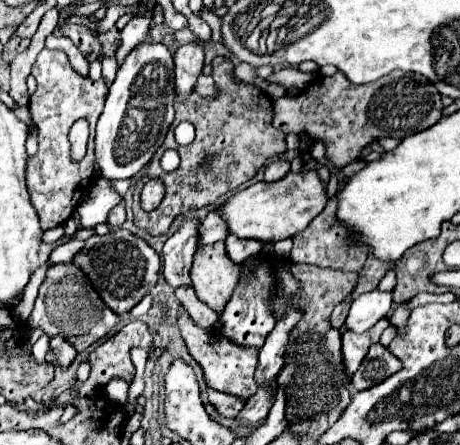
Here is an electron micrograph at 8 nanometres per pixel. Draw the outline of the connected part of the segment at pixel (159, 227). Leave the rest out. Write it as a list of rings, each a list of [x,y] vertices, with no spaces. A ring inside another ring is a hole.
[[[214,57],[212,67],[214,67],[212,75],[214,75],[218,93],[212,97],[202,97],[192,93],[186,101],[174,103],[176,119],[168,129],[166,141],[162,143],[162,149],[158,149],[158,153],[152,157],[148,173],[134,185],[132,209],[134,209],[136,225],[148,231],[150,235],[166,233],[174,217],[180,213],[186,213],[188,209],[216,203],[218,197],[236,189],[244,181],[252,179],[256,171],[266,165],[268,159],[286,151],[284,133],[272,127],[272,101],[268,99],[268,95],[250,83],[238,81],[234,75],[236,65],[228,57]],[[180,121],[190,121],[196,127],[196,137],[188,147],[182,147],[174,141],[174,129]],[[166,149],[176,149],[180,153],[180,165],[176,171],[164,171],[160,167],[160,157],[162,157],[162,151]],[[206,157],[212,157],[212,163],[204,169],[198,169],[198,165]],[[154,177],[162,179],[166,193],[162,203],[154,211],[146,213],[140,207],[140,191],[144,183]]]

